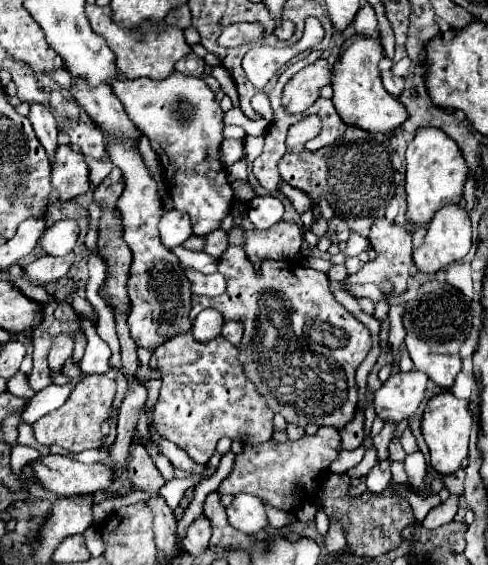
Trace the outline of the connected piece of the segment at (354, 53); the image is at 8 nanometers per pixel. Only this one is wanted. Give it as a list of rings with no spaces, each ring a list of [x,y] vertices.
[[[358,33],[346,39],[344,51],[338,63],[332,67],[332,89],[334,89],[332,101],[346,125],[356,125],[372,133],[388,133],[408,119],[404,105],[396,97],[392,97],[382,85],[378,69],[382,57],[384,57],[384,47],[380,47],[378,39]]]

